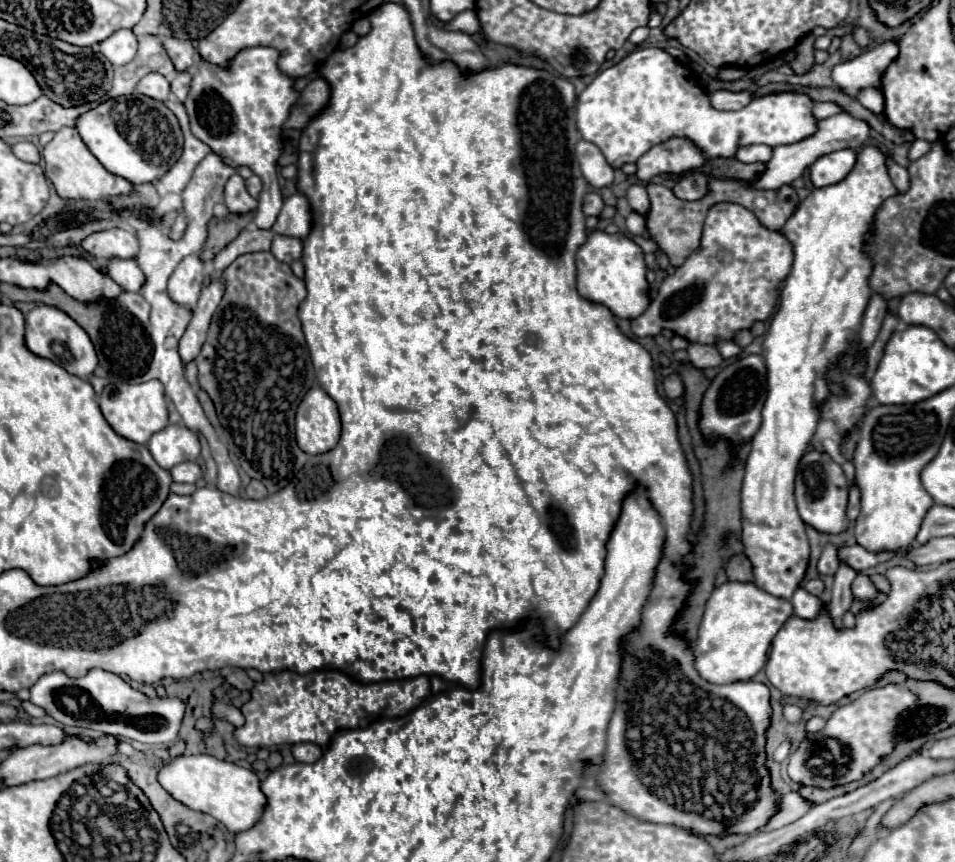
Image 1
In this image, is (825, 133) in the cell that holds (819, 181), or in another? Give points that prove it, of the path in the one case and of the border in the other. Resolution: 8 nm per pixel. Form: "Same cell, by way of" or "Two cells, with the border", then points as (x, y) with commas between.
Two cells, with the border (808, 171), (810, 165), (816, 159), (822, 157), (822, 155), (828, 155), (828, 153), (834, 153), (834, 151), (841, 151), (842, 149), (857, 151)

